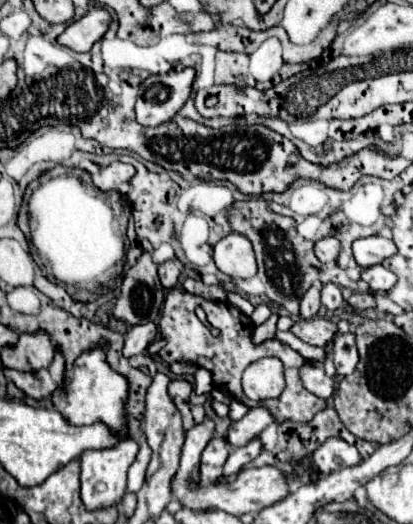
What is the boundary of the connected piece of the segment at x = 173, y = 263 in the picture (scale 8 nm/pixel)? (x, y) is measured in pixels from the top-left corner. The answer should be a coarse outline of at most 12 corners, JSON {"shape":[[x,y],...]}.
{"shape":[[177,259],[159,265],[159,279],[165,289],[177,285],[183,265]]}

